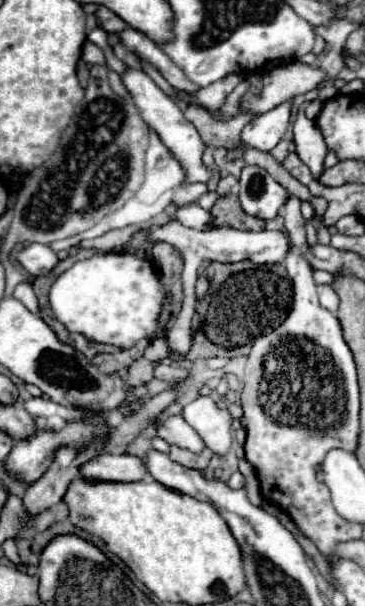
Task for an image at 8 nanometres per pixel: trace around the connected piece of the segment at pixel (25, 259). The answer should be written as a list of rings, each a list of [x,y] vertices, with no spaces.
[[[32,243],[28,247],[24,247],[20,253],[18,253],[18,261],[22,263],[22,267],[38,277],[38,275],[46,275],[50,273],[56,263],[58,263],[58,257],[56,253],[48,247],[48,245],[40,245],[40,243]]]

